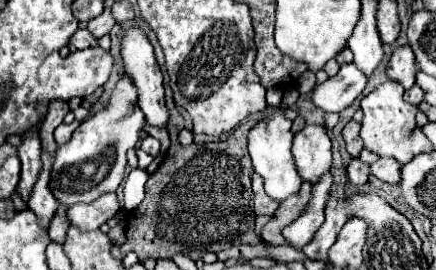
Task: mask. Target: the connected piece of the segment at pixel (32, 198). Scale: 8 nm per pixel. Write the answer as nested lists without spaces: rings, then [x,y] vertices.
[[[43,151],[41,153],[41,161],[43,161],[43,169],[39,173],[39,179],[29,195],[29,209],[41,219],[41,227],[49,227],[51,217],[55,215],[57,209],[57,199],[53,199],[53,193],[49,191],[49,171],[53,167],[53,153]]]

